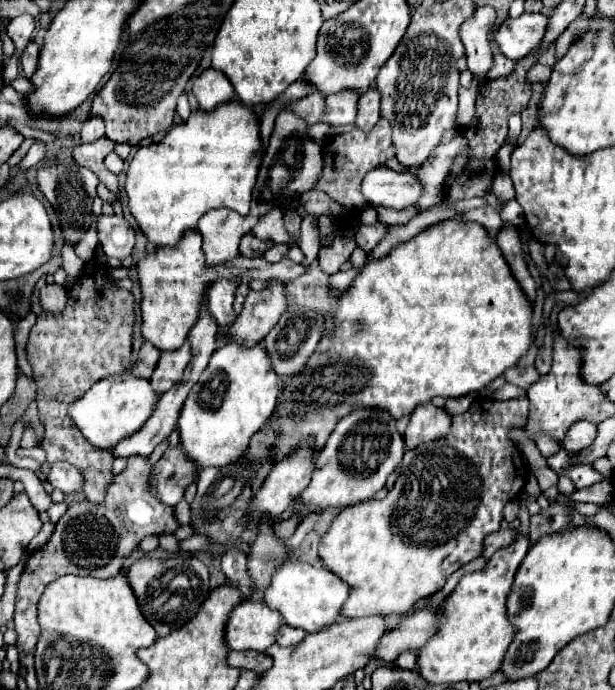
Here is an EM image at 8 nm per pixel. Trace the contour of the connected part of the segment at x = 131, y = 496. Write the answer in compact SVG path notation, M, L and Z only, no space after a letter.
M131 456L127 460L125 470L117 474L109 484L103 502L71 502L67 512L55 524L55 532L49 538L49 542L41 550L33 552L31 558L25 562L25 570L17 584L13 616L17 632L15 648L19 650L19 654L35 650L39 638L37 602L47 584L55 582L63 574L93 578L117 576L123 570L123 562L119 560L125 560L139 546L139 540L143 540L149 534L171 534L179 528L179 524L175 524L173 508L167 508L161 500L155 500L155 496L151 496L147 488L149 472L151 466L147 458Z

